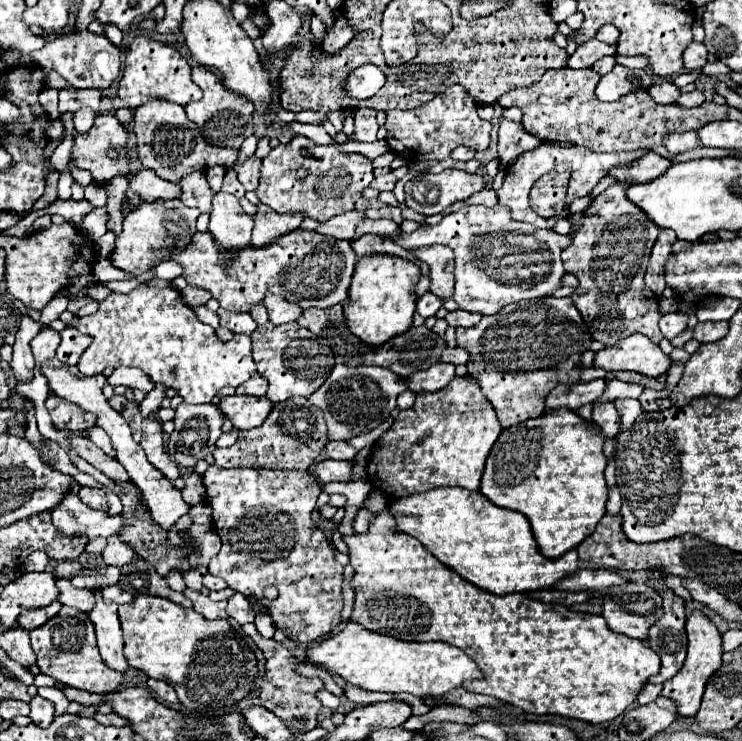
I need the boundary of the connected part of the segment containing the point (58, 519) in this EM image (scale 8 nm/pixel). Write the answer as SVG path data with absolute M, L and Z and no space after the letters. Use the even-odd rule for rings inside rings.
M74 489L64 499L64 505L58 505L50 513L54 527L64 537L74 539L78 535L86 543L90 543L94 537L110 537L124 529L122 513L110 515L106 511L90 509L78 499L78 493L74 493Z

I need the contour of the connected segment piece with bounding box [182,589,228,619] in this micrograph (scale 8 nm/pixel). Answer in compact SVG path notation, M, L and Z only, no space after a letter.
M184 589L182 591L186 599L194 603L194 611L200 613L206 619L226 619L226 601L212 601L208 595L194 591L194 589Z

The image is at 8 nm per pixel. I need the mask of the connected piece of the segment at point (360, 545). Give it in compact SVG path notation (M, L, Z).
M390 505L372 519L368 533L342 535L342 539L348 545L350 565L354 567L352 589L356 597L350 619L380 635L404 641L444 641L460 647L484 673L480 681L466 681L466 691L496 697L526 713L552 713L588 723L602 723L618 717L634 703L648 677L656 675L660 669L660 655L652 651L646 641L612 631L602 615L570 611L564 605L542 603L524 593L492 595L470 585L454 569L440 563L418 539L398 531Z

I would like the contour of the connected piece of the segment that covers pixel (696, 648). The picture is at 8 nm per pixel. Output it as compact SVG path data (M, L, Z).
M700 609L692 611L692 615L688 615L686 619L686 635L688 635L688 655L686 661L682 665L682 669L664 683L662 695L670 697L676 701L678 705L678 715L682 717L694 717L696 709L700 707L702 701L702 693L704 693L704 685L708 681L708 677L722 665L722 635L716 629L716 625L712 623L710 617L706 617Z

